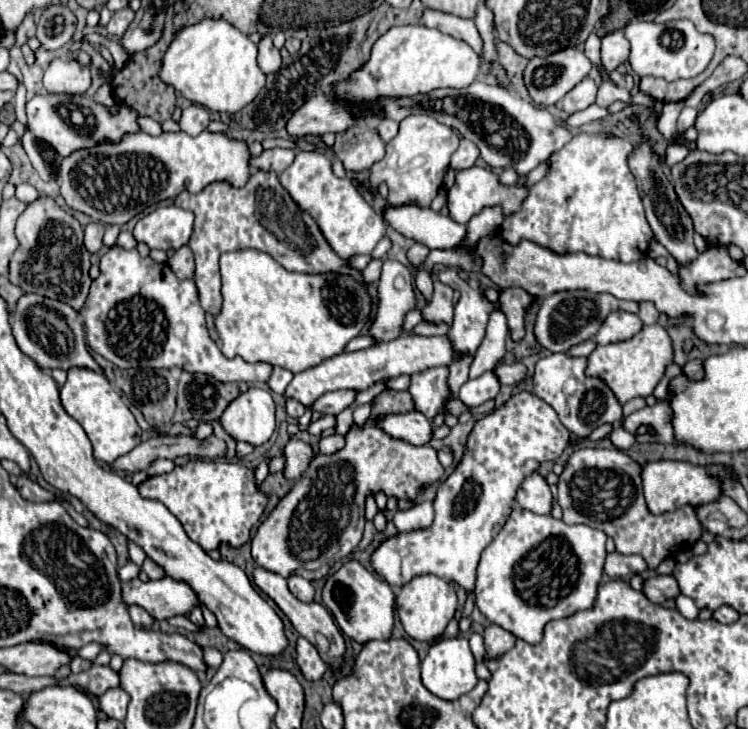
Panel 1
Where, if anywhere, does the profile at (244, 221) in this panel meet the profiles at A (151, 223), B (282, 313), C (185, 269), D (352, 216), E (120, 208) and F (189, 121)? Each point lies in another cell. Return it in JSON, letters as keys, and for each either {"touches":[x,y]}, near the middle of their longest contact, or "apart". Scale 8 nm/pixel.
{"A":{"touches":[193,220]},"B":{"touches":[277,263]},"C":{"touches":[194,259]},"D":{"touches":[312,218]},"E":{"touches":[211,183]},"F":"apart"}

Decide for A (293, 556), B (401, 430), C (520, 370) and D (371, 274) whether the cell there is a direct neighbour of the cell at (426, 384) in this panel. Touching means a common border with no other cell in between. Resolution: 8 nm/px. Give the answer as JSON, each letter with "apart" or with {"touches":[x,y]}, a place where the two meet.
{"A":{"touches":[411,399]},"B":{"touches":[421,412]},"C":"apart","D":"apart"}

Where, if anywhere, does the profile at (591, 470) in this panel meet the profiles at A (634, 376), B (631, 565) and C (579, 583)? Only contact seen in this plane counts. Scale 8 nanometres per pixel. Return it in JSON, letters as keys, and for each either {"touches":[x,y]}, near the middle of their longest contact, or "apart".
{"A":"apart","B":{"touches":[634,554]},"C":{"touches":[587,525]}}

